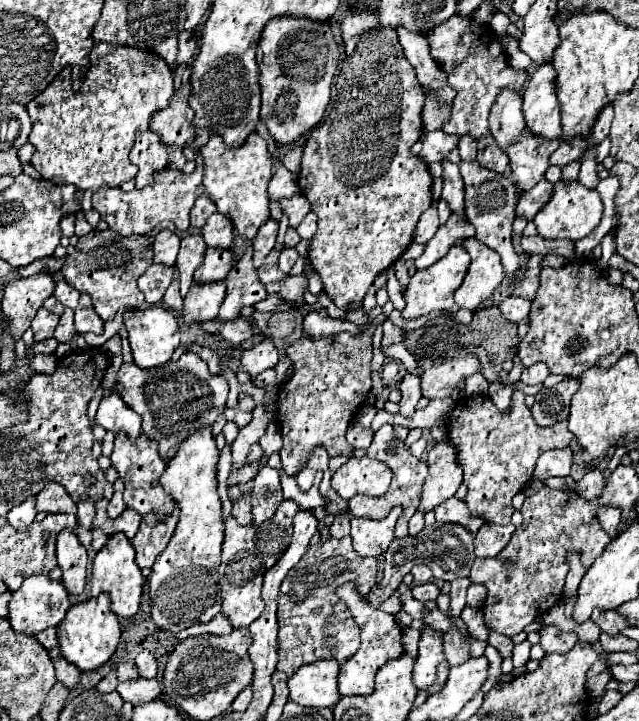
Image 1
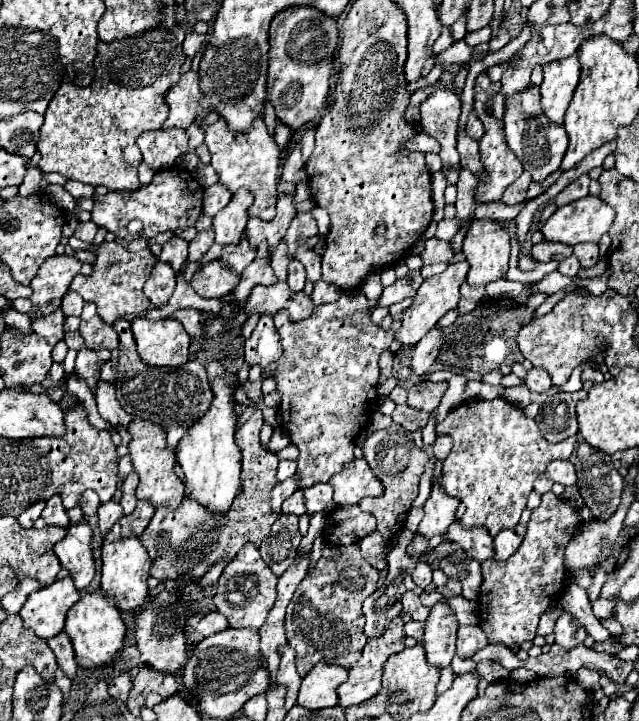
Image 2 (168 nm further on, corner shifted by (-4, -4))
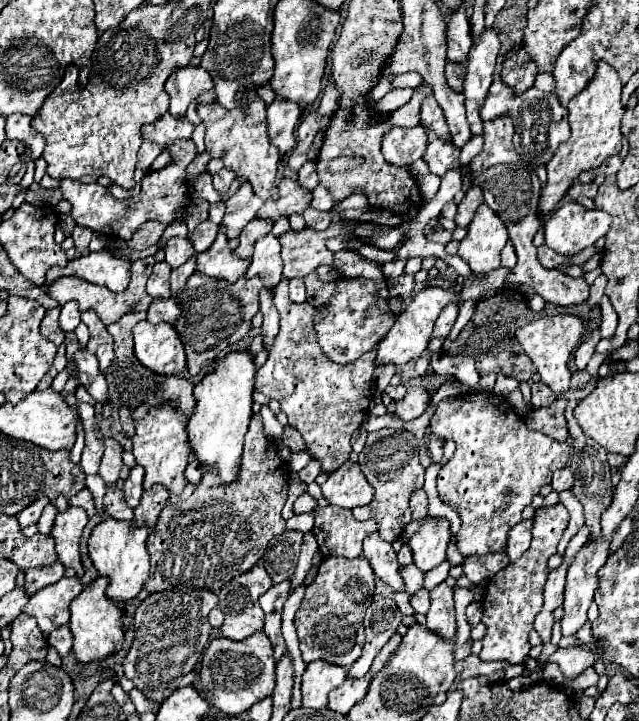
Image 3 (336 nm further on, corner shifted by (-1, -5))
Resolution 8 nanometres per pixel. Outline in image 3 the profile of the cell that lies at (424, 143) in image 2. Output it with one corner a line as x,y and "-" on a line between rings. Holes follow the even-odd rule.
421,125
407,129
407,127
391,127
381,139
381,153
393,165
411,165
425,153
425,129

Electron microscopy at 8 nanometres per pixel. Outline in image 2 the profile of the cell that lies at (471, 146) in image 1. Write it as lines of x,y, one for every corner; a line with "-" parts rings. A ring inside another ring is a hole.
470,112
470,116
468,116
466,134
468,134
472,140
480,140
482,134
484,134
484,126
480,126
480,120
478,120
476,114
472,114
472,112

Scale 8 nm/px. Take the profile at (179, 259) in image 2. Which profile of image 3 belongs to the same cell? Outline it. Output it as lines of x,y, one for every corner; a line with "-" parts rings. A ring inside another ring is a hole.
171,237
165,245
165,261
169,263
169,267
179,267
183,265
187,259
191,259
195,255
195,249
191,245
189,239
183,237

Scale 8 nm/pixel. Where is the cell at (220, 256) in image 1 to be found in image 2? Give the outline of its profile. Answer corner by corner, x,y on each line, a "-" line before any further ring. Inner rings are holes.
242,238
236,246
224,246
222,254
220,254
220,262
234,274
240,274
252,260
254,260
254,250
250,248
248,240

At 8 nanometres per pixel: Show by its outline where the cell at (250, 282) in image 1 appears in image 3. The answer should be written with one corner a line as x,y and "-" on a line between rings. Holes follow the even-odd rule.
273,233
261,237
255,243
255,251
253,251
251,259
253,259
253,263
245,275
249,275
249,277
257,275
257,277
261,277
265,287
273,289
281,281
281,273
283,273
279,237
275,237

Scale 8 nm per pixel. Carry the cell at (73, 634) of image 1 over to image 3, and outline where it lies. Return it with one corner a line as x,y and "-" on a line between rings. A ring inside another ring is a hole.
97,577
91,585
87,585
79,597
71,603
71,633
73,633
73,653
81,663
91,663
109,657
115,649
123,645
123,623
121,623
121,609
105,595
109,585
107,577

